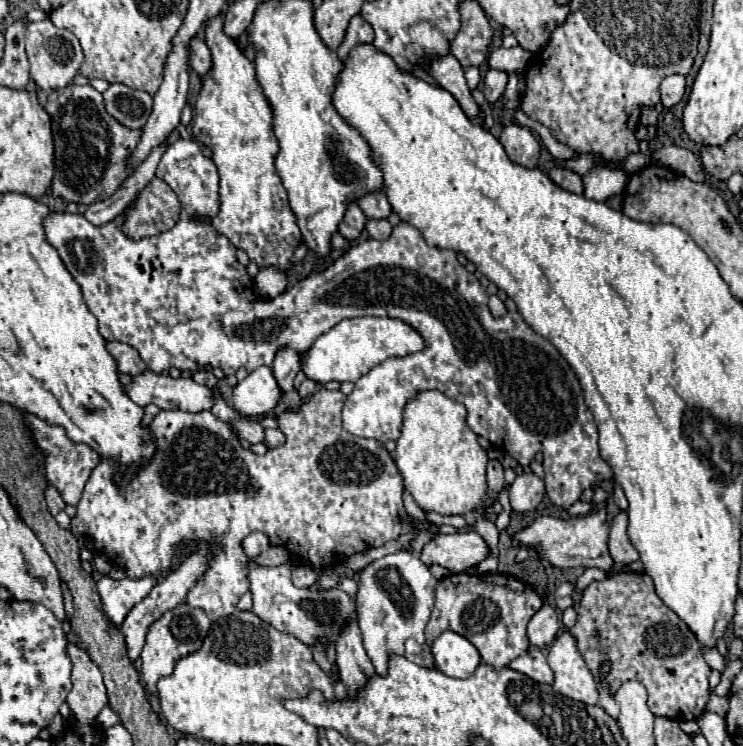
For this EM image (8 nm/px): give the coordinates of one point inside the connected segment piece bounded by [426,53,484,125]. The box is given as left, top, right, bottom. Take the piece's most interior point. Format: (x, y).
(448, 74)

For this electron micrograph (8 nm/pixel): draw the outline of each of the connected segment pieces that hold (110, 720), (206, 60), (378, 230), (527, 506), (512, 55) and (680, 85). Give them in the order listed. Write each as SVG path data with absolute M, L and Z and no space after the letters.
M106 705L100 713L98 713L98 723L104 727L104 729L108 729L108 727L112 727L112 725L116 725L120 719L118 719L118 715Z
M192 39L190 41L190 67L204 79L206 73L210 71L212 65L212 57L210 57L210 49L202 39Z
M368 219L368 223L366 223L366 231L370 233L370 237L372 237L372 239L384 241L384 239L388 239L388 237L390 237L390 233L392 233L392 225L390 225L386 219L382 219L382 221Z
M524 473L514 479L508 493L510 493L512 511L528 513L528 511L534 511L542 503L542 499L546 495L546 485L534 473Z
M519 45L507 49L500 47L490 53L488 65L494 69L500 69L500 71L506 71L506 73L524 71L530 65L532 57L530 52L524 51Z
M670 75L664 77L664 81L660 83L660 93L662 93L662 105L666 109L674 107L676 103L682 101L686 91L686 77L684 75Z

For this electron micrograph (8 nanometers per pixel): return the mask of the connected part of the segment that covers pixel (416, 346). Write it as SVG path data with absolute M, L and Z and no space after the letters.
M354 317L344 319L328 333L322 333L308 349L302 359L302 373L316 383L330 381L356 381L366 375L372 367L380 365L388 357L404 357L408 353L416 353L424 347L422 337L404 321L390 317Z

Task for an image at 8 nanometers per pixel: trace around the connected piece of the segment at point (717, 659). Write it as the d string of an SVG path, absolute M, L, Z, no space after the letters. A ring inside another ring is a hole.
M716 647L706 649L706 651L704 651L704 659L706 659L706 663L708 663L712 669L724 671L724 667L726 667L726 661L724 661L724 657L720 655L720 651L718 651Z

